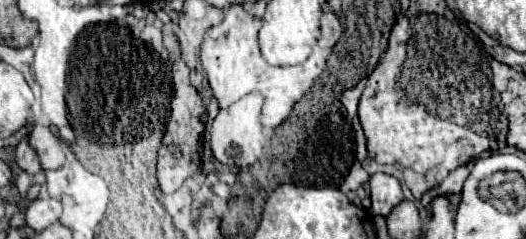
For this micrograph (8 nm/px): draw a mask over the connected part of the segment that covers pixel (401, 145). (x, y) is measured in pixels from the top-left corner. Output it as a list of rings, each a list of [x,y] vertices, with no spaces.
[[[403,19],[393,27],[389,49],[383,53],[379,65],[367,79],[359,101],[359,119],[367,137],[369,157],[373,157],[377,163],[399,167],[415,199],[421,199],[421,195],[439,185],[451,169],[469,163],[484,151],[497,149],[498,145],[495,137],[469,131],[469,127],[459,127],[449,119],[441,119],[439,115],[431,115],[427,111],[411,111],[411,101],[403,99],[403,91],[397,89],[407,41],[409,31],[407,21]]]

